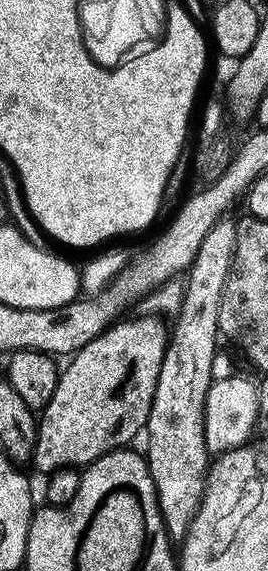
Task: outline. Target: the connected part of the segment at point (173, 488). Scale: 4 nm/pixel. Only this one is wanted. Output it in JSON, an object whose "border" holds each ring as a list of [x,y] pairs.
{"border":[[[232,216],[220,217],[207,231],[203,243],[199,243],[199,251],[195,251],[195,259],[187,270],[189,278],[183,281],[181,306],[177,309],[171,332],[167,337],[163,367],[159,371],[156,383],[155,399],[152,400],[151,411],[148,412],[148,423],[145,428],[147,435],[147,451],[145,458],[151,471],[152,482],[155,483],[157,505],[161,518],[164,519],[166,531],[172,540],[179,541],[185,536],[193,521],[194,515],[201,504],[205,491],[205,477],[211,464],[211,455],[205,441],[205,405],[207,391],[214,380],[213,361],[219,355],[219,303],[223,303],[223,287],[227,287],[227,275],[231,271],[231,263],[237,242],[237,221]]]}

